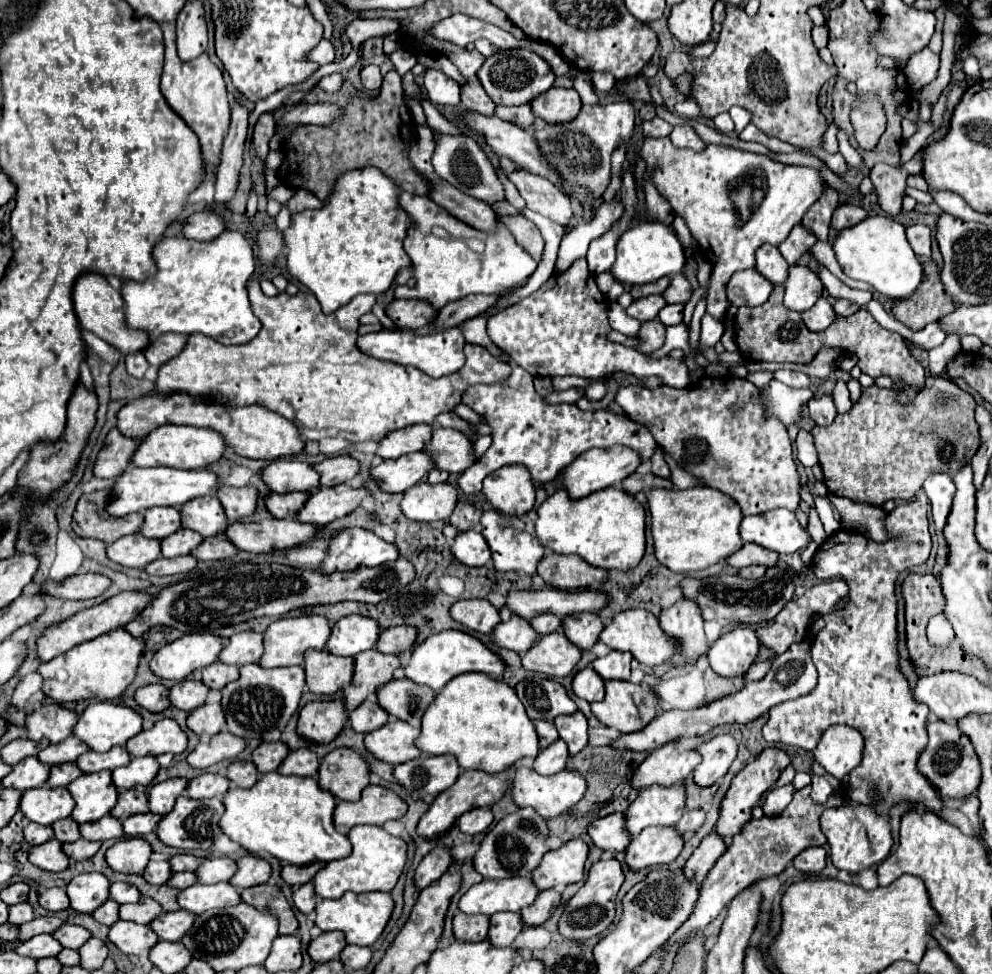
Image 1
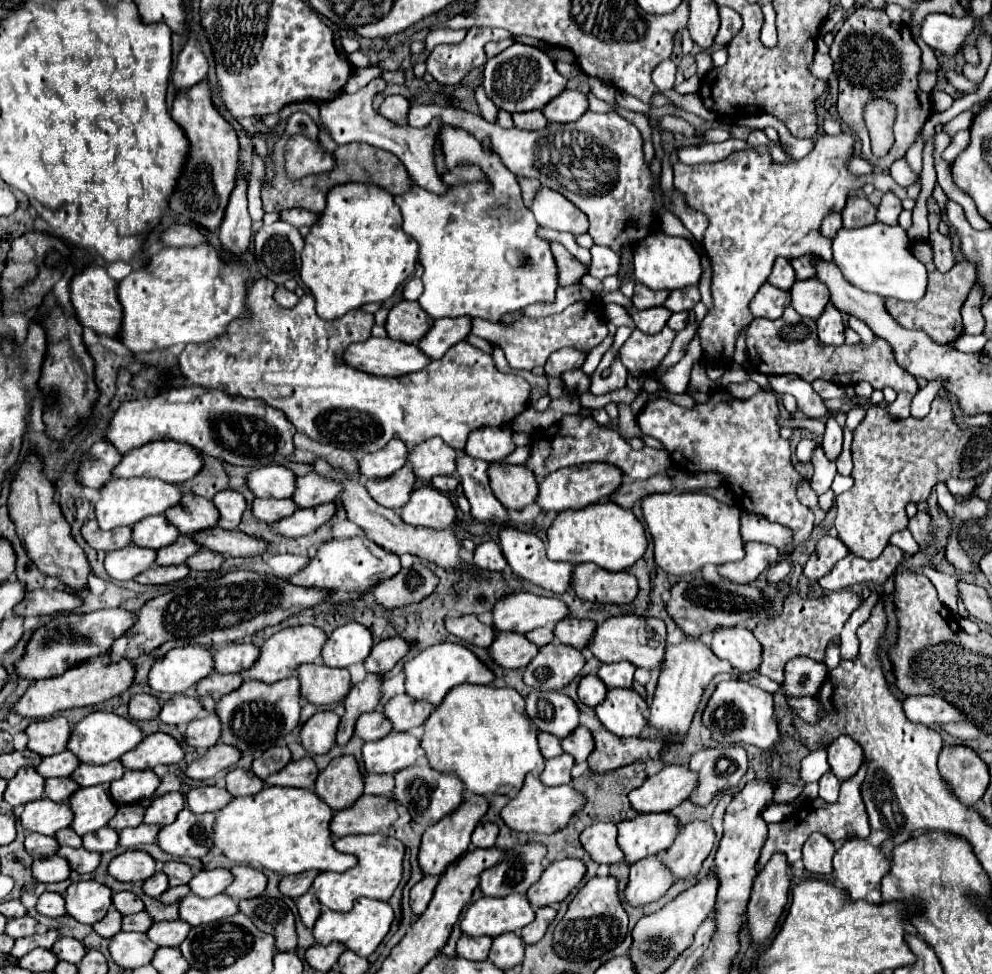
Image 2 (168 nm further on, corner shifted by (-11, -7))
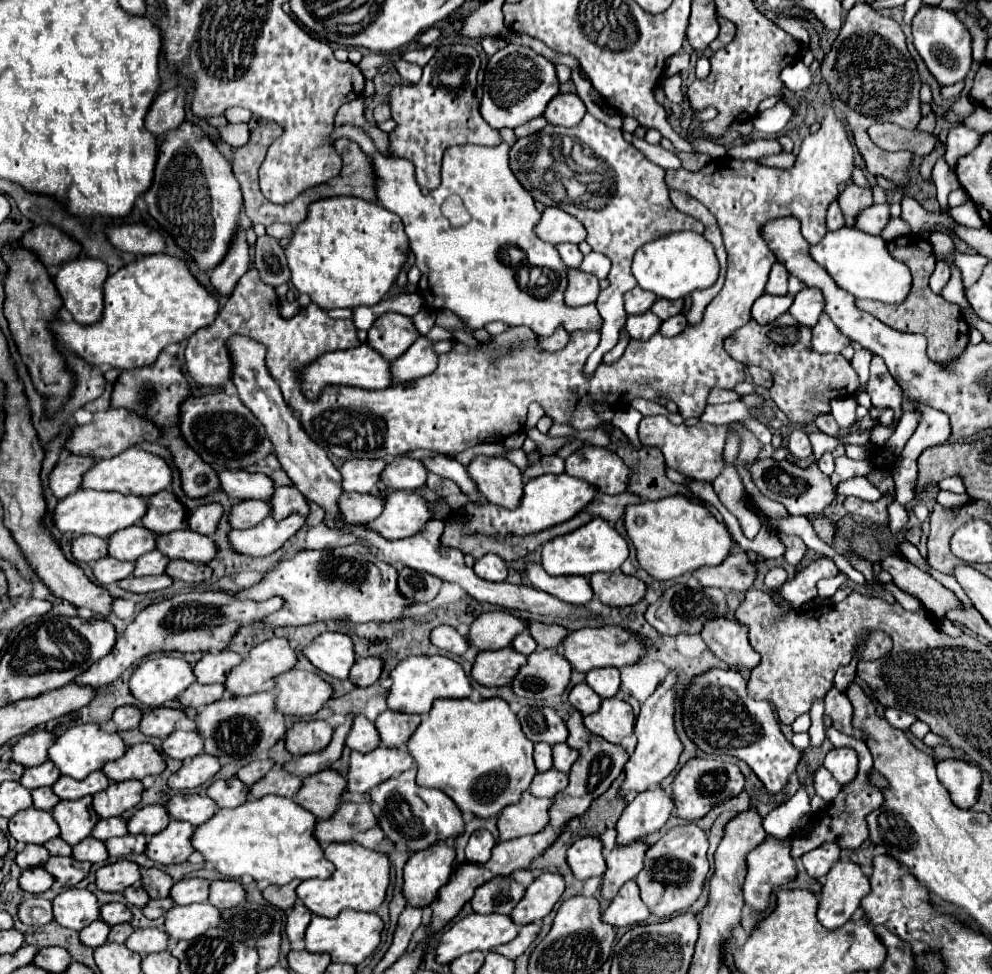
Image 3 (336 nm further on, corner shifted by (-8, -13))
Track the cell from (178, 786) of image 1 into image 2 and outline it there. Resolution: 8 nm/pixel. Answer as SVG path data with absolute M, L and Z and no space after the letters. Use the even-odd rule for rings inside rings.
M165 793L157 797L145 811L145 823L155 825L169 825L175 821L177 813L185 807L185 795L183 793Z

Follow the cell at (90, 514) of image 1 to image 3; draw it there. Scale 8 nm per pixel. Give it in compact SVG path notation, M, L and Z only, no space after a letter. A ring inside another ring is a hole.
M80 535L72 541L72 557L82 563L94 563L106 557L106 539L92 535Z

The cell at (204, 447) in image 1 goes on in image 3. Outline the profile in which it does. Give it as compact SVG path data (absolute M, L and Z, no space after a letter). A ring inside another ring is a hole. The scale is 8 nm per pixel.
M130 447L126 451L122 451L116 457L110 459L102 459L96 461L82 477L82 487L84 489L96 489L96 491L116 491L122 495L140 495L140 497L150 497L156 495L162 489L168 489L172 481L170 475L170 467L166 465L166 461L158 455L146 453L142 449Z

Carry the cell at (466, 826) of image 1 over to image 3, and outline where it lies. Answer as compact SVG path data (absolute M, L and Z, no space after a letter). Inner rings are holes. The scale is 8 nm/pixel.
M478 829L470 835L470 841L466 845L466 859L470 863L486 863L490 859L490 851L494 845L494 837L486 829Z

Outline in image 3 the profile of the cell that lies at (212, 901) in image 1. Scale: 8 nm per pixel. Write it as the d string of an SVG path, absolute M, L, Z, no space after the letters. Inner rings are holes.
M192 903L186 907L174 905L166 913L164 929L166 933L180 941L180 939L194 939L208 929L216 927L220 923L220 911L212 907L210 903Z

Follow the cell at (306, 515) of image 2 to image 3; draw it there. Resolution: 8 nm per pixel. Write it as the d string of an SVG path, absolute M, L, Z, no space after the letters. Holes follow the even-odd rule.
M290 515L282 521L274 521L272 517L268 517L256 527L244 531L232 529L228 533L228 541L232 549L240 555L264 557L280 549L290 539L290 535L294 535L302 525L304 525L304 517L300 515Z

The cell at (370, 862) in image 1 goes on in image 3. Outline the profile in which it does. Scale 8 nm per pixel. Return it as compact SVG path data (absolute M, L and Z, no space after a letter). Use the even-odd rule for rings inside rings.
M328 843L324 845L324 857L336 867L332 877L302 881L296 889L300 901L312 913L322 917L334 917L342 909L376 911L380 907L390 883L390 861L382 853L364 849L358 843Z

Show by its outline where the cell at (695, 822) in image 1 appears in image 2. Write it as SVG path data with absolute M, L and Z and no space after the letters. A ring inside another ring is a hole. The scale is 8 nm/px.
M705 821L683 825L675 843L661 855L661 861L675 873L675 879L689 879L699 869L715 843L715 831Z

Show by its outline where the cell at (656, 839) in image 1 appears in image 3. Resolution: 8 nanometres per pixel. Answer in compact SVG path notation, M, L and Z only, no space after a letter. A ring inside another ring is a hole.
M634 881L626 883L608 909L602 913L602 921L612 927L626 927L634 923L642 923L650 917L648 907L642 903L638 895L638 885Z

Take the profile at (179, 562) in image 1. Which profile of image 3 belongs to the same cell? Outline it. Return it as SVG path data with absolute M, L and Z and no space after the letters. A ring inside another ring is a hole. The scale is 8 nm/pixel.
M164 573L156 575L156 577L134 577L134 575L130 575L128 579L122 579L116 585L126 589L126 591L132 591L132 593L150 593L150 591L160 591L160 589L170 587L172 579L166 577Z

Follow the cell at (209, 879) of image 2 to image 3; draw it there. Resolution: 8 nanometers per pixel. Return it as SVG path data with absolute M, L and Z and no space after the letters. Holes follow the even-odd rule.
M182 879L174 883L170 889L170 897L176 905L190 905L190 903L204 903L208 901L210 881L206 879Z

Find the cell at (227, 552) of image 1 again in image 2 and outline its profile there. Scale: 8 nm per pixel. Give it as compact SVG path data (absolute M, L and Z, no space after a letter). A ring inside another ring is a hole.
M203 549L201 553L195 553L193 557L189 557L187 561L187 565L197 571L215 571L221 567L221 563L223 563L223 555L211 549Z

